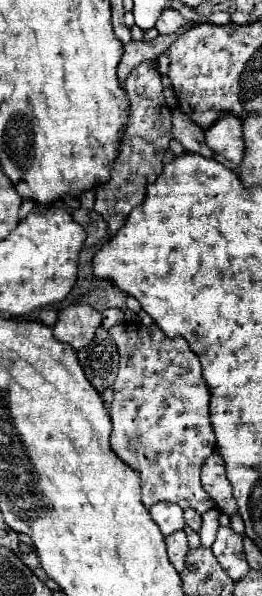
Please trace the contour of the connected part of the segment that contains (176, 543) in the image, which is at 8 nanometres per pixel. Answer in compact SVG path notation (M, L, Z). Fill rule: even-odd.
M175 531L173 535L165 537L165 543L167 543L167 551L169 551L171 563L181 573L185 569L185 557L187 557L187 551L189 551L185 531Z

